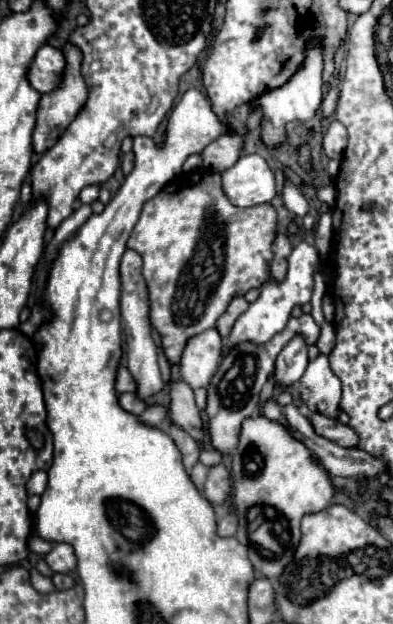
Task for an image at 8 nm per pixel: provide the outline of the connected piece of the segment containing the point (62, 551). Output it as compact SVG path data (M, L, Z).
M55 544L53 550L45 556L45 562L51 566L53 572L63 572L63 574L69 574L75 570L77 566L77 558L75 558L75 552L71 548L71 544Z

